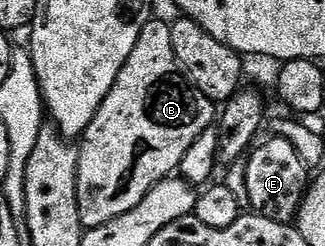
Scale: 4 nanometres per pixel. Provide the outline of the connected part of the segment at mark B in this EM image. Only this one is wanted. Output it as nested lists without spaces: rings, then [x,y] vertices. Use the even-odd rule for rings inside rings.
[[[151,20],[139,32],[139,40],[127,56],[127,64],[119,72],[111,92],[103,100],[95,120],[85,129],[77,152],[77,203],[81,213],[81,225],[102,226],[123,212],[131,212],[155,184],[170,177],[180,167],[183,156],[200,134],[215,122],[215,104],[194,88],[175,60],[175,48],[171,48],[171,25],[168,21]]]

